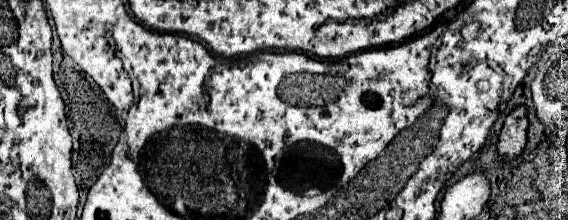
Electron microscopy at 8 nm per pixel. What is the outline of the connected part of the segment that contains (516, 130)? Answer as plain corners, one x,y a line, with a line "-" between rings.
519,104
505,118
505,124
503,124
503,130
501,130
499,142
497,142
497,150
499,150
501,156
515,158
523,150
523,146
527,142
527,128
529,128
527,114
529,114
527,106
525,104

